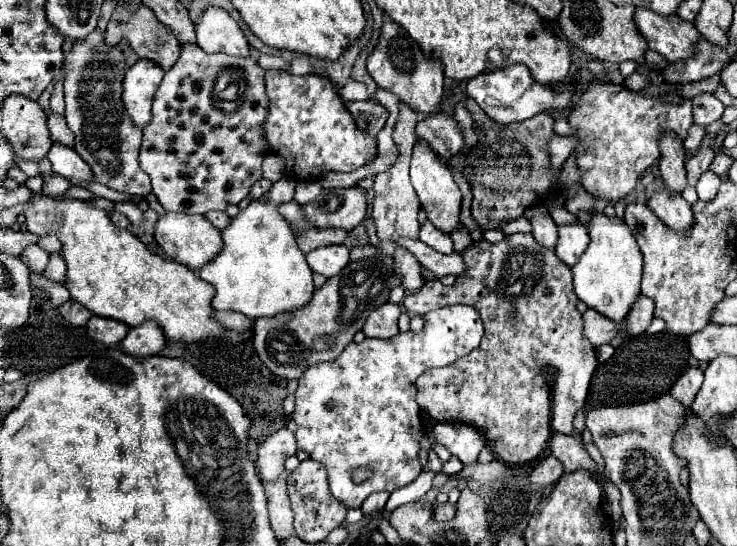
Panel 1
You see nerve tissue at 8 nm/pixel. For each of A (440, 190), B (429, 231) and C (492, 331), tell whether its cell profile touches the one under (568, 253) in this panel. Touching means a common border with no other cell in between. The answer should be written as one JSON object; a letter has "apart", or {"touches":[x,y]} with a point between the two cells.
{"A":"apart","B":"apart","C":{"touches":[560,259]}}

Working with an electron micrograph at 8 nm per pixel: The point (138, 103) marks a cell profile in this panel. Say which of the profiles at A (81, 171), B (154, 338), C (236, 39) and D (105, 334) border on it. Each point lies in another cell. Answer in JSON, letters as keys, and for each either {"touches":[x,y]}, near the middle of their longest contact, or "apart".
{"A":"apart","B":"apart","C":"apart","D":"apart"}

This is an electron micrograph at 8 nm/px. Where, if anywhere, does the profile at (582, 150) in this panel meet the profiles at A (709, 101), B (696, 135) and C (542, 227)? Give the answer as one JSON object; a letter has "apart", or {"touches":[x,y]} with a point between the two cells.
{"A":{"touches":[691,110]},"B":{"touches":[688,130]},"C":"apart"}

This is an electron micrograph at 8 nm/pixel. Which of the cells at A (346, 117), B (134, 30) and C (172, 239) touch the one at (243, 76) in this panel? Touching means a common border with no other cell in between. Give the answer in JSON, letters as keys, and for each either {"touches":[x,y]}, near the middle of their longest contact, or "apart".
{"A":{"touches":[266,111]},"B":{"touches":[177,59]},"C":{"touches":[185,213]}}

